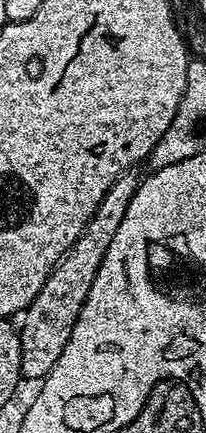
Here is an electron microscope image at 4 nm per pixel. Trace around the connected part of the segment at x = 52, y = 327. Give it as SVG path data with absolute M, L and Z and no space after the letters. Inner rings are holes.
M133 169L124 171L111 185L111 189L107 189L103 201L99 201L99 209L95 209L91 221L87 221L75 245L71 245L69 252L58 261L51 277L47 277L43 289L39 289L37 296L25 308L25 320L21 325L19 323L22 349L19 365L26 380L46 379L51 369L55 369L67 341L71 341L71 329L87 301L87 293L91 293L91 285L99 273L99 265L103 257L107 257L107 249L111 241L115 241L115 233L123 222L123 213L127 213L127 205L131 197L135 197L137 187L141 184L142 176L136 175L135 172Z

